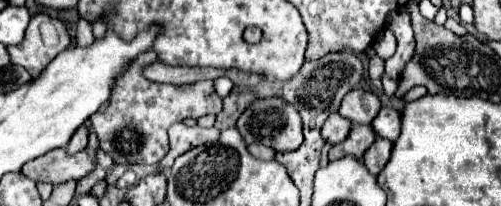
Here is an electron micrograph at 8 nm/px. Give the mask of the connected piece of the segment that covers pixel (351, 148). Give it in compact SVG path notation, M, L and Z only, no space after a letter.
M356 123L356 125L352 125L348 137L344 141L336 143L330 149L328 159L334 161L334 159L338 159L342 155L348 155L348 153L352 153L356 157L362 157L364 151L374 143L374 139L376 139L376 133L374 133L374 129L370 125L358 125Z

